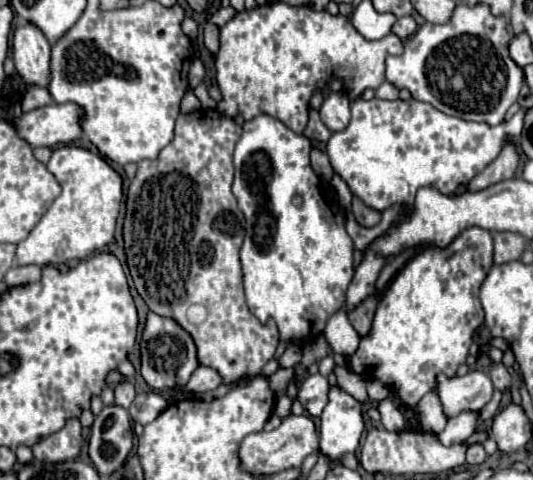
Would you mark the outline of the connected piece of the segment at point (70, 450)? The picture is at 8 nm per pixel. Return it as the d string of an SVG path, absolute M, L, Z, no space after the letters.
M69 420L61 432L51 434L43 442L33 446L33 456L39 462L65 462L65 460L75 460L81 450L81 424L79 420Z

